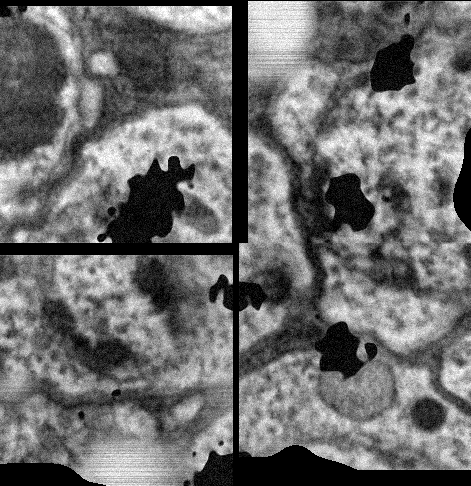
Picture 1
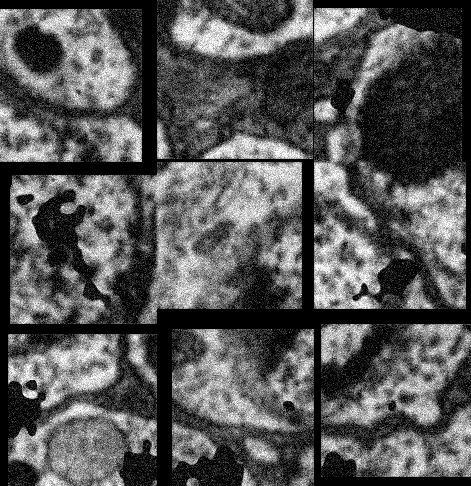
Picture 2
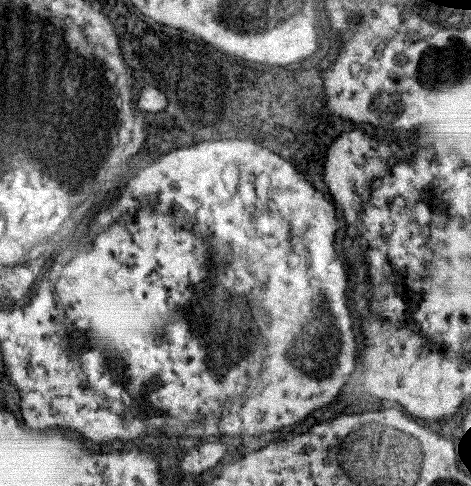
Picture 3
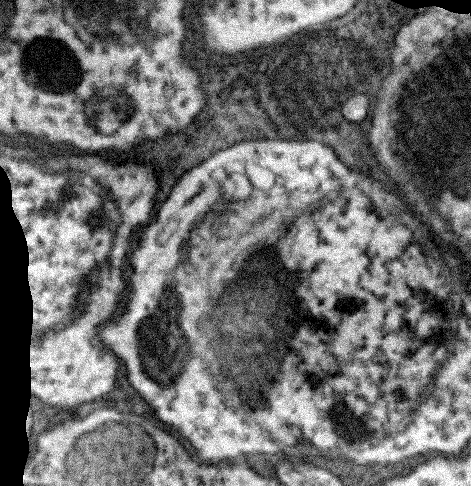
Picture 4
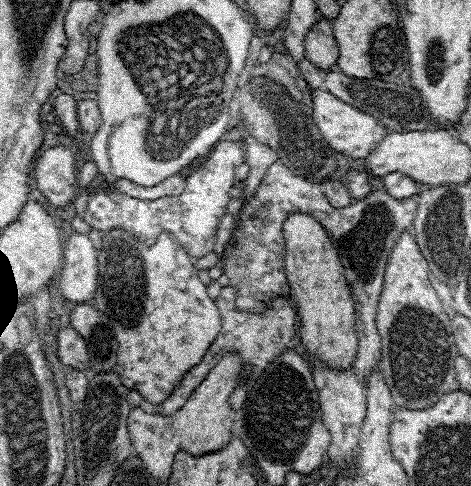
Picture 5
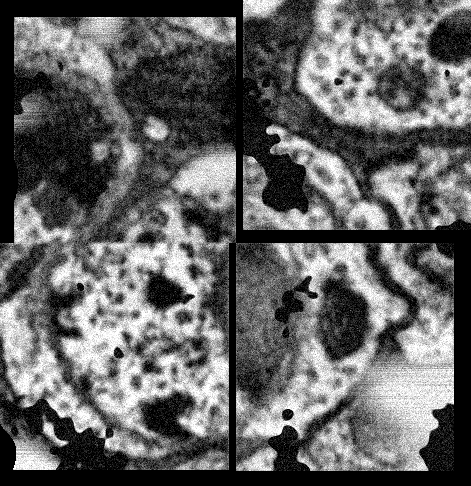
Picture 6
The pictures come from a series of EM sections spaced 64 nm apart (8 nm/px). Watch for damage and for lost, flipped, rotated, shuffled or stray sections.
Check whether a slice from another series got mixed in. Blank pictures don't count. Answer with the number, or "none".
5

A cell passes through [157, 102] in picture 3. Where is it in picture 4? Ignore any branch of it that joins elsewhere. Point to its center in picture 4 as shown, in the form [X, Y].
[356, 110]

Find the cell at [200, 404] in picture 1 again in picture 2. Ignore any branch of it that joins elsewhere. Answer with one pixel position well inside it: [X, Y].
[266, 453]

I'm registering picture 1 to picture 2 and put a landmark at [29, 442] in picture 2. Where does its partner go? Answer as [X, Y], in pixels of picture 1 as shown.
[413, 377]

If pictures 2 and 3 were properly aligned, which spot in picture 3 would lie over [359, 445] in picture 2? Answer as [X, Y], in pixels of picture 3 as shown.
[108, 449]

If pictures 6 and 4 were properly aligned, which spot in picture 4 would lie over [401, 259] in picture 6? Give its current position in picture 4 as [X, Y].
[97, 287]

